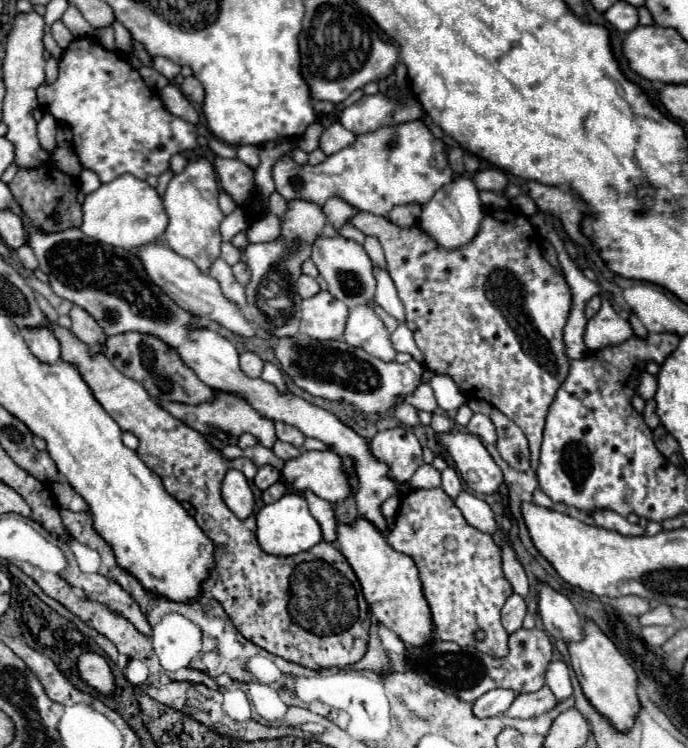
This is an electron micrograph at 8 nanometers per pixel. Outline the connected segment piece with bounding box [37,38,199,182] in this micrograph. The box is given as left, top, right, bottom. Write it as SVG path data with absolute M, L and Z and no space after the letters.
M77 38L65 48L59 60L57 80L53 84L41 84L37 90L37 100L57 122L69 126L73 132L73 146L83 168L93 170L101 182L111 182L127 172L139 180L147 180L147 176L161 176L169 170L169 160L173 154L199 148L195 126L167 112L157 92L145 84L141 74L125 58L117 52L105 50L93 38Z

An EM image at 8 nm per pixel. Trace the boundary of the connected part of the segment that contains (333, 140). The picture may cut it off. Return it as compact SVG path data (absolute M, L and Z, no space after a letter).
M335 122L321 132L319 148L325 154L331 154L331 152L339 152L339 148L345 148L347 144L351 144L351 140L355 140L355 134L347 132L339 122Z

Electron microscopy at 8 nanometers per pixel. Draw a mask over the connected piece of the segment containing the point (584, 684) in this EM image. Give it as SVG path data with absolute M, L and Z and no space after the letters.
M585 622L585 638L581 642L569 644L569 654L571 654L571 666L591 706L603 718L607 718L615 726L615 730L629 732L641 710L637 694L639 678L633 666L619 654L615 644L611 644L611 640L607 640L607 636L603 636L603 632L599 632L599 628L595 628L595 624L591 622Z

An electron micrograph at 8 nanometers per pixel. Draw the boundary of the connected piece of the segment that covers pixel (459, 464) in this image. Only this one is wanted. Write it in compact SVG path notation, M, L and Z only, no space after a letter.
M451 430L445 434L435 434L435 440L453 460L455 470L471 490L479 494L493 494L501 486L503 474L477 436Z

